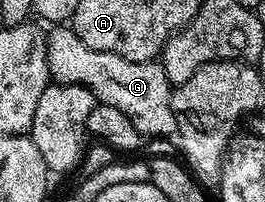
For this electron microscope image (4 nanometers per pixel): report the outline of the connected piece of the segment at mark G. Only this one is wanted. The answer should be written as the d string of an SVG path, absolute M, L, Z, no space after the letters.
M59 25L52 35L46 36L47 74L57 83L79 83L94 93L96 100L121 109L138 129L140 136L171 135L177 132L177 121L171 104L173 85L165 77L162 62L125 61L117 53L105 53L101 49L89 49L77 37L70 26Z

